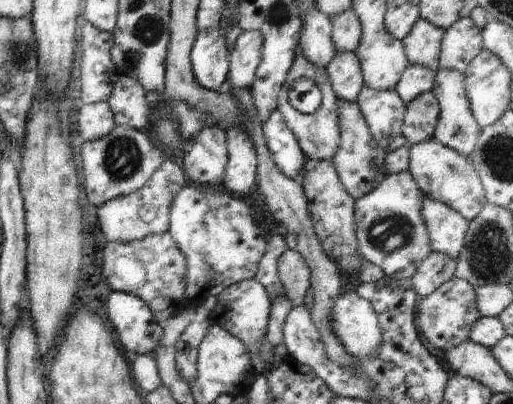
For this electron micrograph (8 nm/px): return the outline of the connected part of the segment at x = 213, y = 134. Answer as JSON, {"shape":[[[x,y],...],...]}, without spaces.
{"shape":[[[217,124],[202,126],[185,153],[184,167],[192,182],[222,189],[227,165],[227,133]]]}

